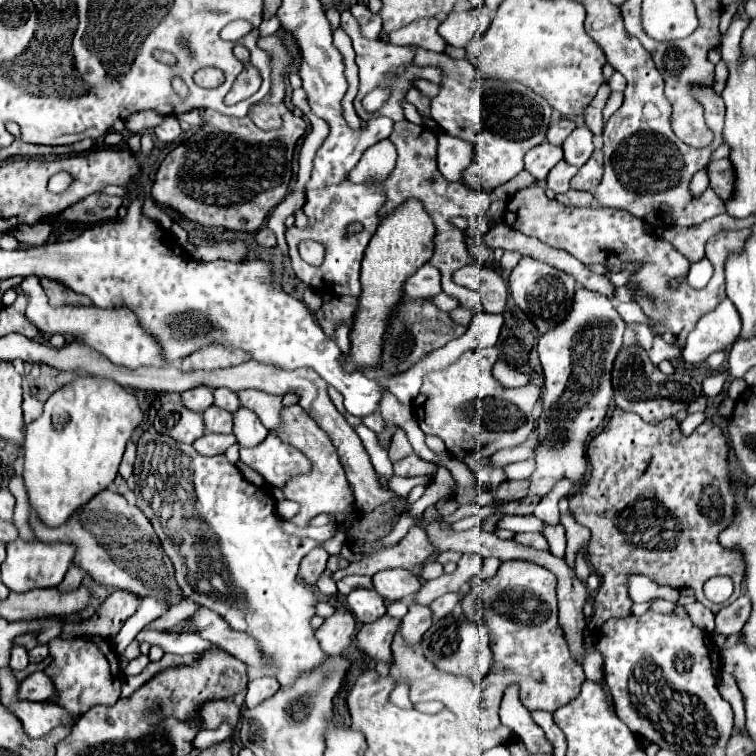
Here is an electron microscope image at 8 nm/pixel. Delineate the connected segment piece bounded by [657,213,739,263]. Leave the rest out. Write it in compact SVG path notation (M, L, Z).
M723 213L697 227L661 227L657 229L657 235L673 243L677 251L681 251L691 263L695 263L705 255L705 243L709 241L709 237L725 229L739 229L739 219L733 219L731 215Z

